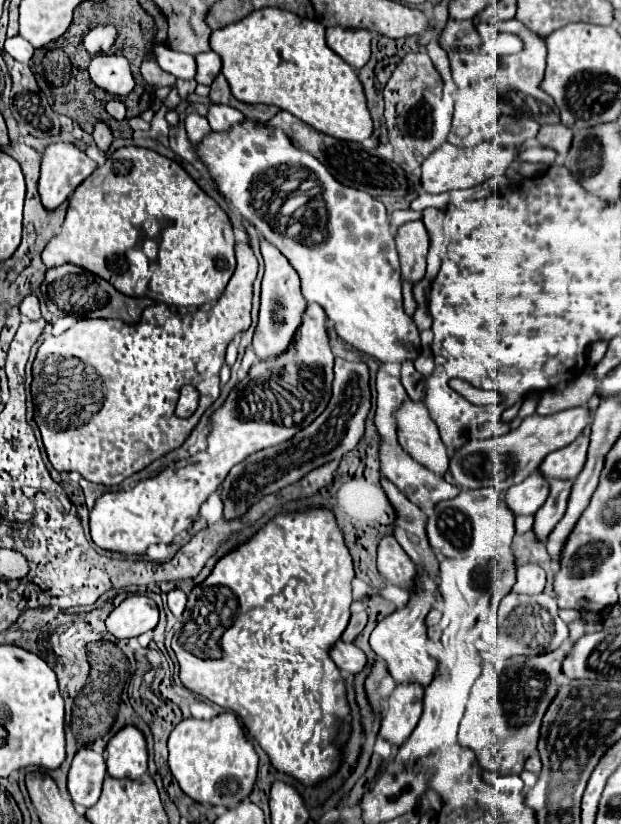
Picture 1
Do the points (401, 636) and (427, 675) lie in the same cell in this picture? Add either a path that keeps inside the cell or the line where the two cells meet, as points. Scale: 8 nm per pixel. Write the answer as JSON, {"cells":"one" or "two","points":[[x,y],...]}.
{"cells":"one","points":[[399,646],[419,668]]}

